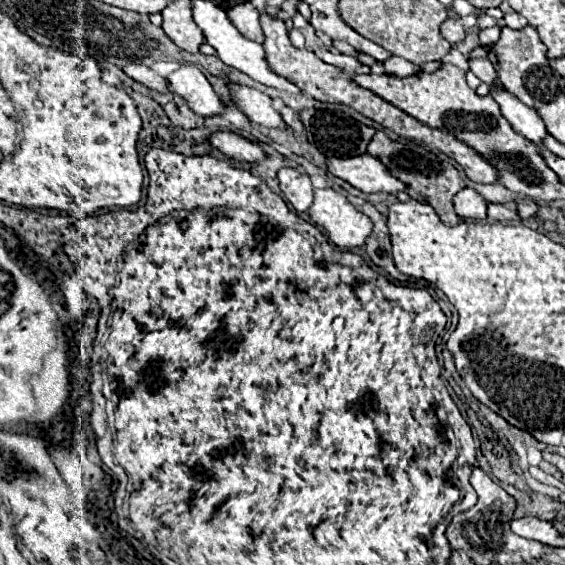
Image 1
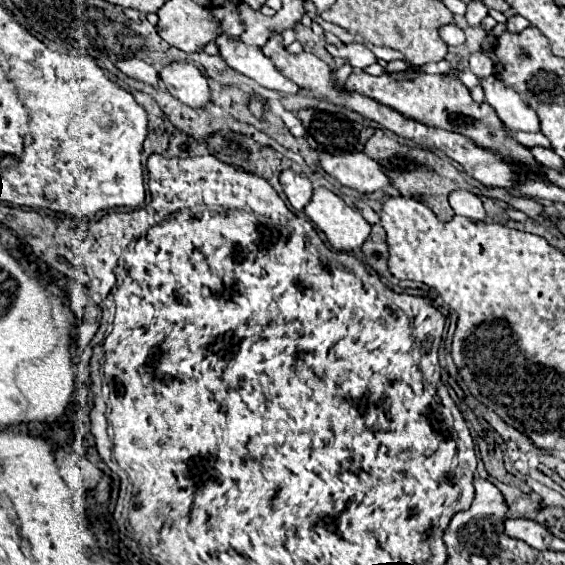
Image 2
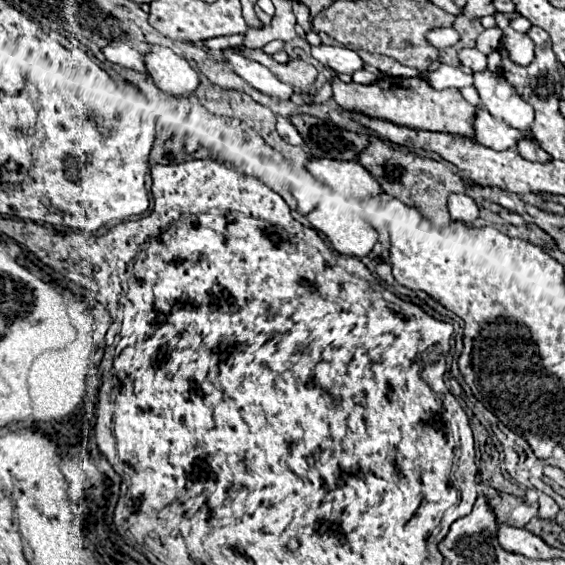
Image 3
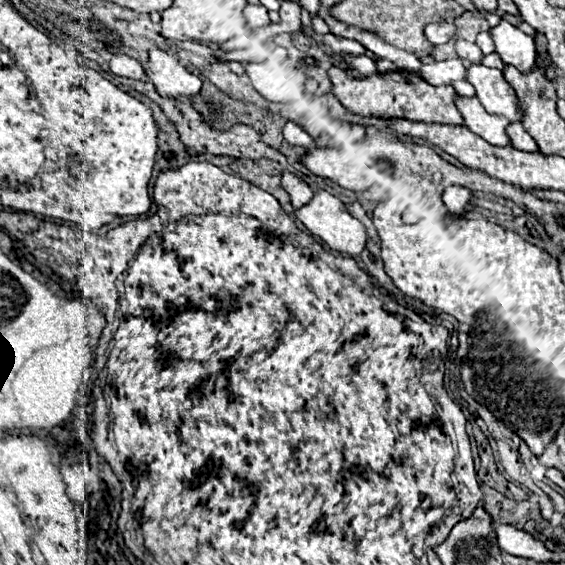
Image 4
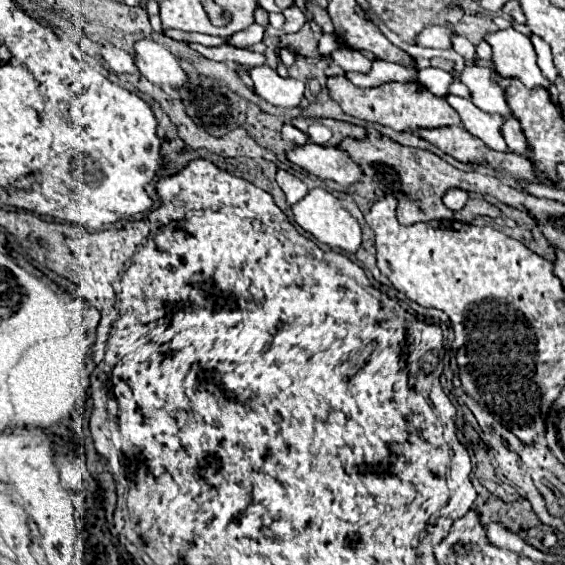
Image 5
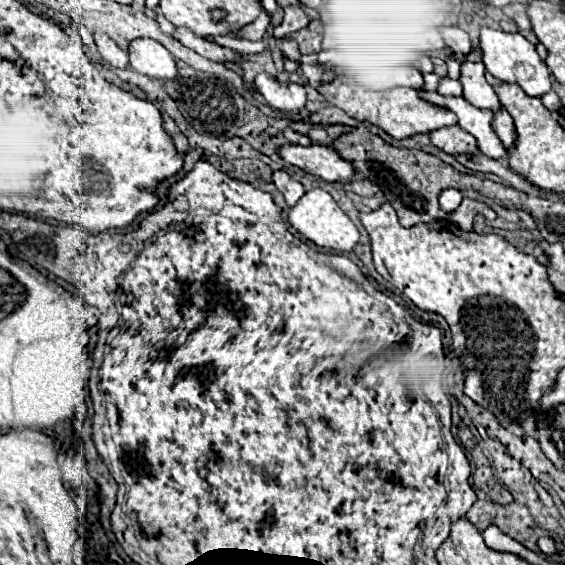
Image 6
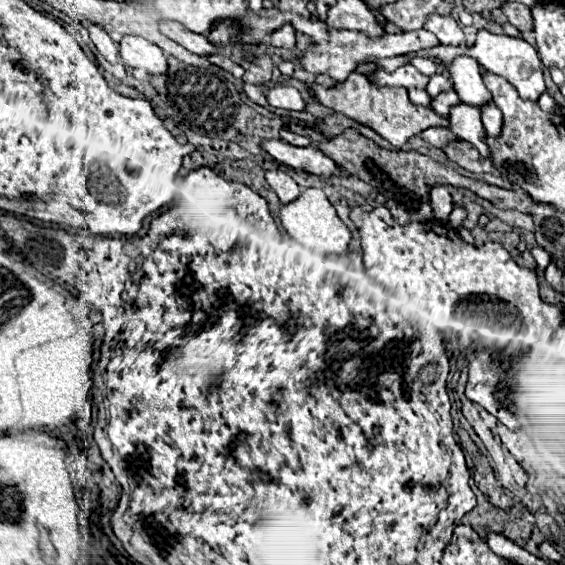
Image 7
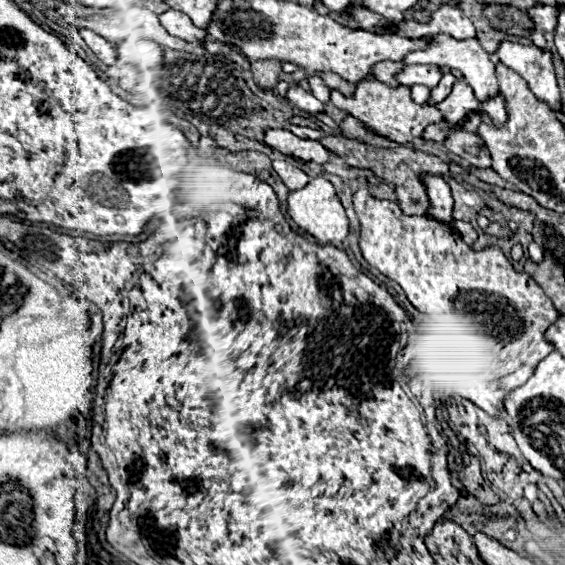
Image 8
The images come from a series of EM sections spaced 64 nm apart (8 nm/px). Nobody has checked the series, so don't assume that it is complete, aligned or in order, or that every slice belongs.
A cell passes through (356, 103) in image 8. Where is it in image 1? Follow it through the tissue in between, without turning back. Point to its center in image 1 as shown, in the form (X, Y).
(442, 100)

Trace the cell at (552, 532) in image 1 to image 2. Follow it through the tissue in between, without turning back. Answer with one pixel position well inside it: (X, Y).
(531, 532)

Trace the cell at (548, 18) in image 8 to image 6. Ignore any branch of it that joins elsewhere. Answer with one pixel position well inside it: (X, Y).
(516, 11)

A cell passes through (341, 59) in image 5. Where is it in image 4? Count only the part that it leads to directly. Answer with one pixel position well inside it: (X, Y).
(365, 65)

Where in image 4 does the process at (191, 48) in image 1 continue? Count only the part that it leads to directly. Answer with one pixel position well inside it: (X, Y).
(189, 19)

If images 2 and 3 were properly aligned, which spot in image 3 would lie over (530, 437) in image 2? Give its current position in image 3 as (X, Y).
(534, 444)

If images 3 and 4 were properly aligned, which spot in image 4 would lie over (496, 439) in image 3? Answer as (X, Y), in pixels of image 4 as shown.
(495, 437)

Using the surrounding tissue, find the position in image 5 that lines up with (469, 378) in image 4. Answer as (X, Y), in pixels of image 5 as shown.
(466, 374)

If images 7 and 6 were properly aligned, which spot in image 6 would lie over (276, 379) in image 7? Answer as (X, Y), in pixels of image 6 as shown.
(272, 377)

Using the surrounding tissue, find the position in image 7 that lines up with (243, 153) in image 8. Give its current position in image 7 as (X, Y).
(232, 163)

